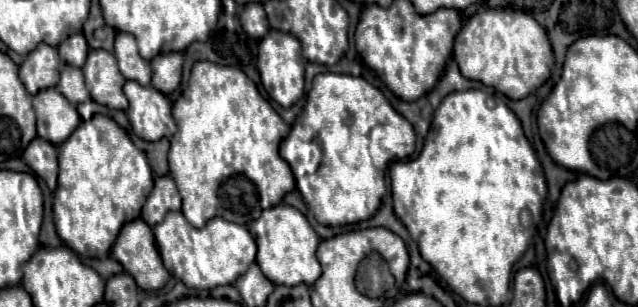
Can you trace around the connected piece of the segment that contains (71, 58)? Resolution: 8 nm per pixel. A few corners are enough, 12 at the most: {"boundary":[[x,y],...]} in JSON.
{"boundary":[[70,35],[58,45],[60,57],[82,67],[88,55],[84,35]]}

